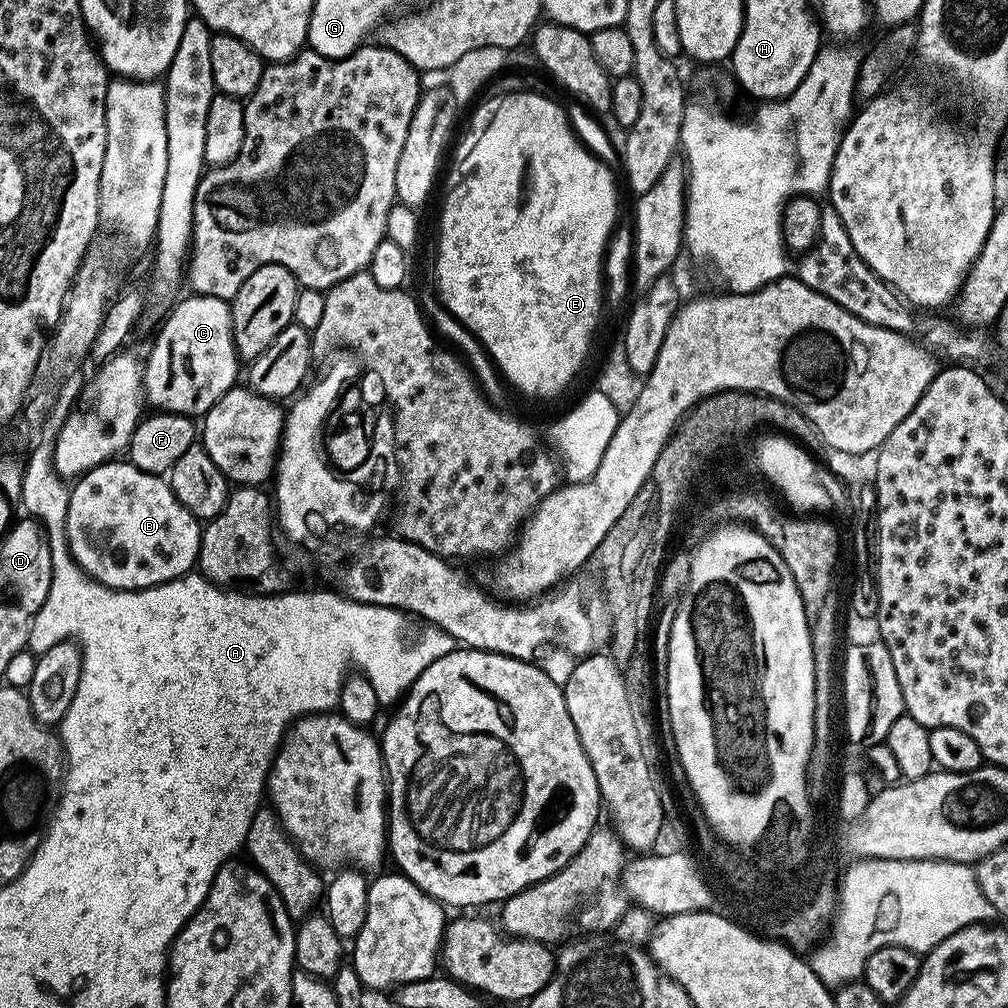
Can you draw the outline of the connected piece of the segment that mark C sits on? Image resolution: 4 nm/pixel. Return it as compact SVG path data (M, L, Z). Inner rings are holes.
M188 294L185 300L177 299L171 305L172 313L164 320L152 350L143 361L144 398L153 409L162 412L180 412L184 416L203 418L216 403L237 383L242 361L232 337L232 310L229 301L213 296Z

